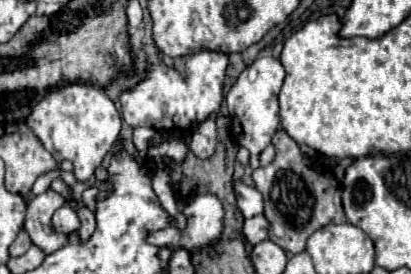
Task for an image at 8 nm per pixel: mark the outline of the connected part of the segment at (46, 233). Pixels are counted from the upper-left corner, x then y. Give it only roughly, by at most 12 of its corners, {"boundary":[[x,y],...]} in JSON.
{"boundary":[[51,187],[27,205],[25,231],[45,253],[67,235],[51,225],[59,193]]}

